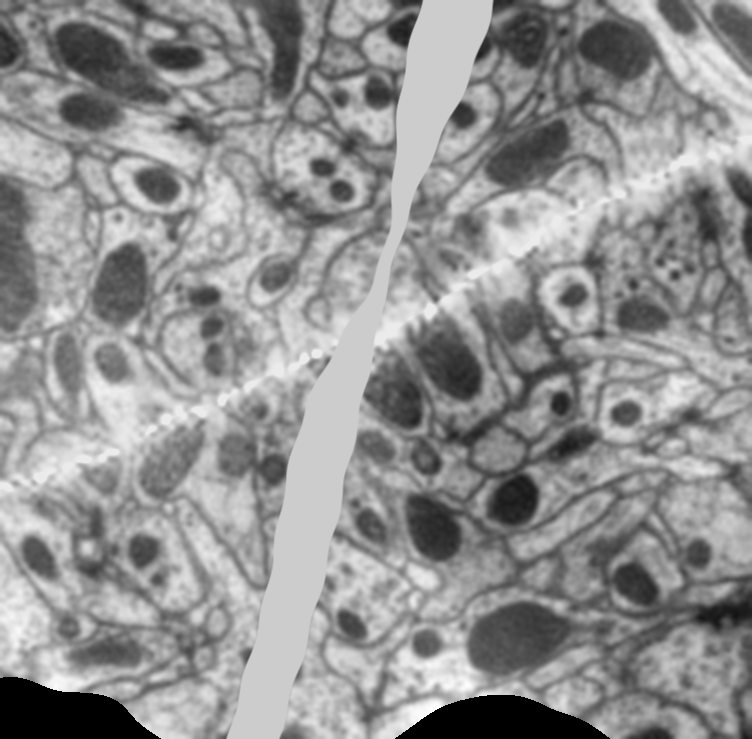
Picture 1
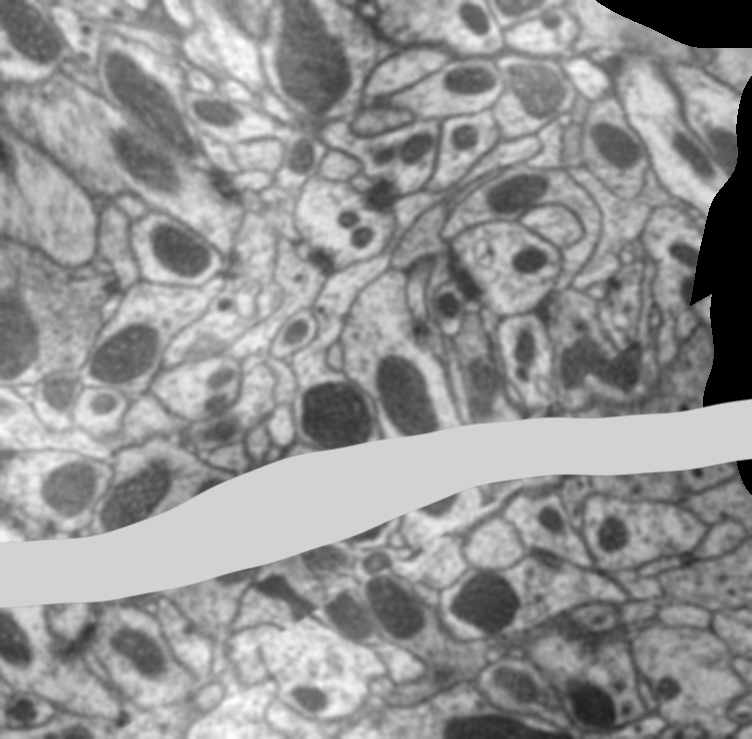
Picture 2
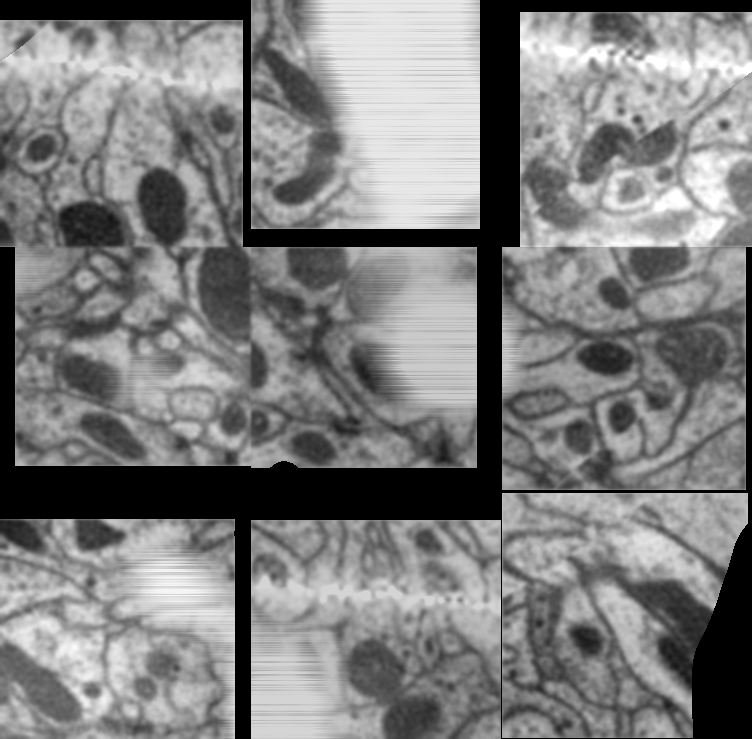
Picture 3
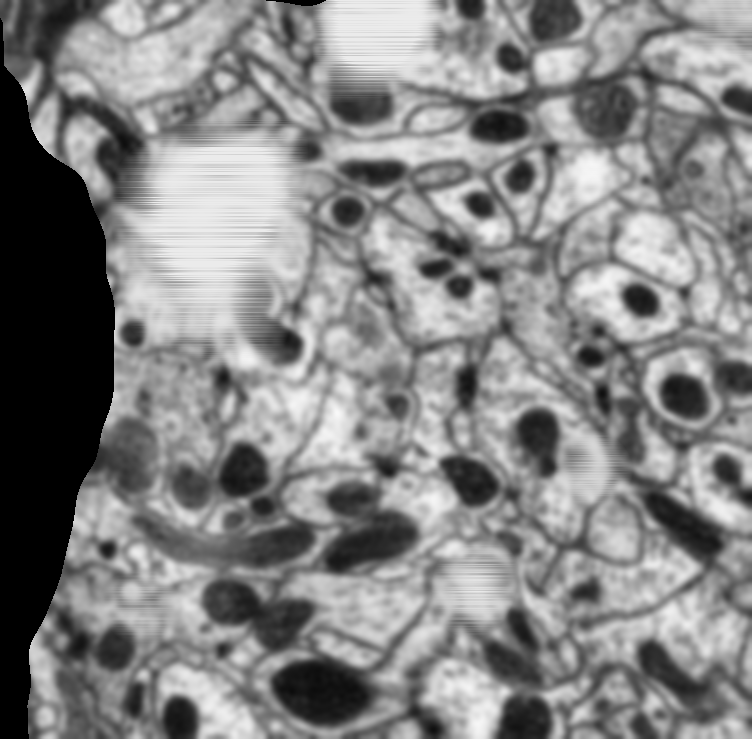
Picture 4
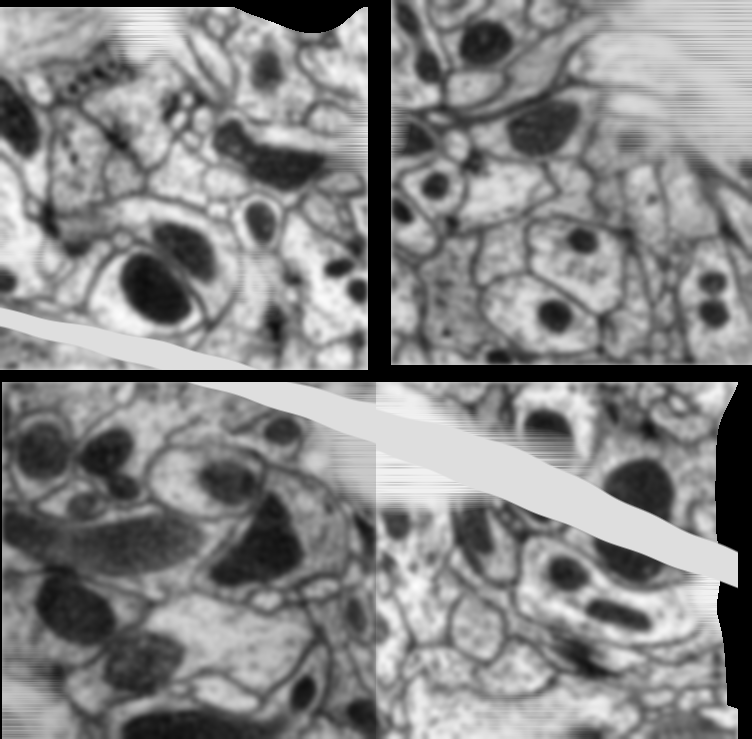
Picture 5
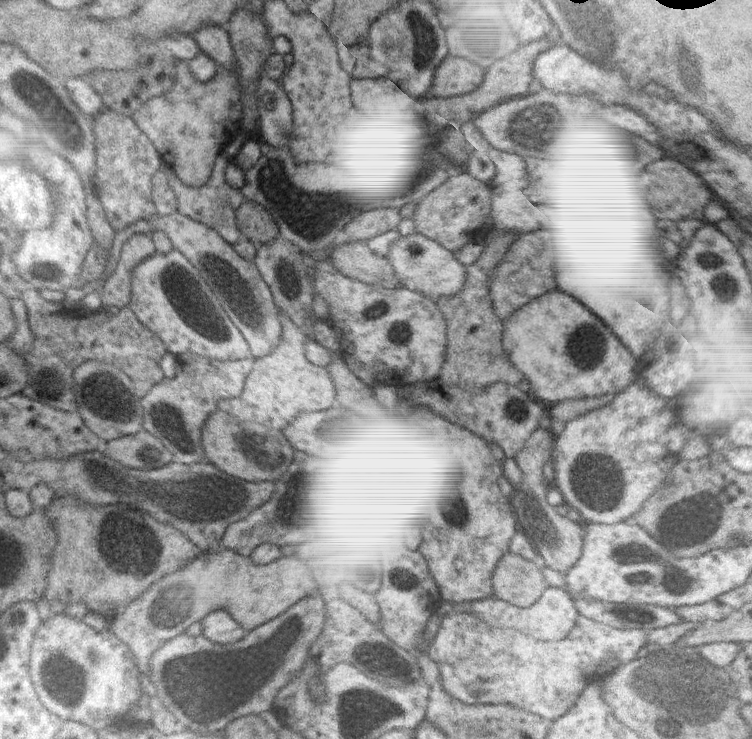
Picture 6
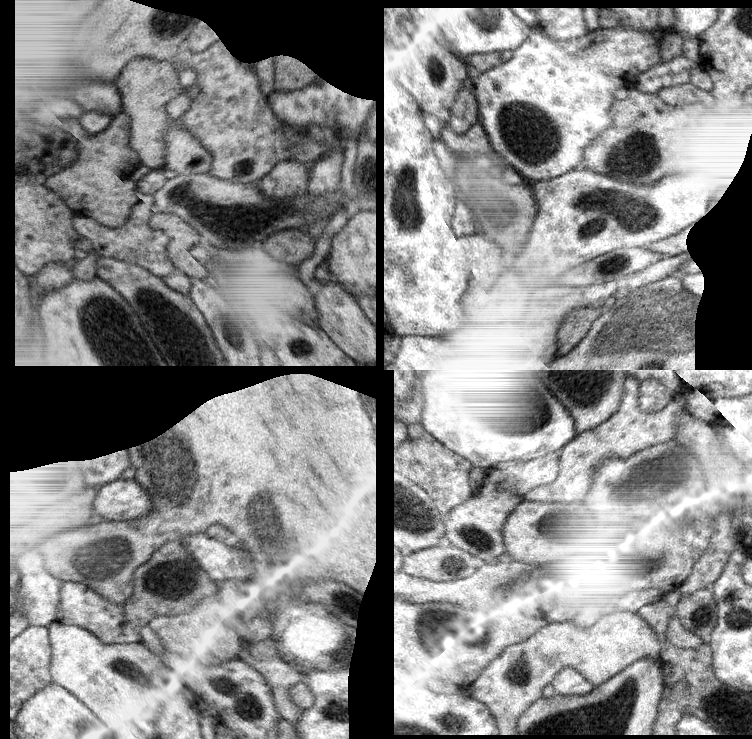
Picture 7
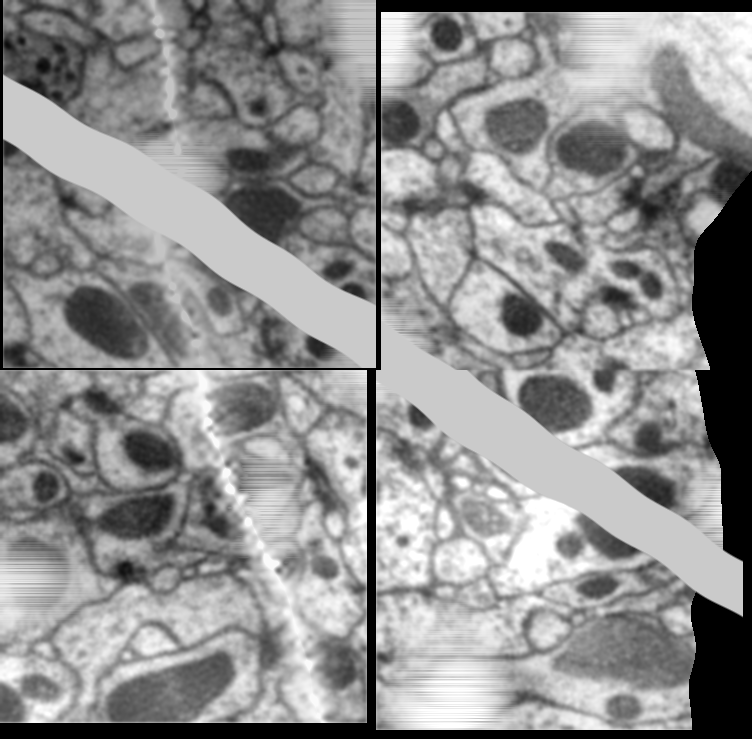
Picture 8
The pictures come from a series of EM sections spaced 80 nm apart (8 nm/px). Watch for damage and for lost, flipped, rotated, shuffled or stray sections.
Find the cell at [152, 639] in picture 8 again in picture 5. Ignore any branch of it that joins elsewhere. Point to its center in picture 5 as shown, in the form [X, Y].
[215, 690]

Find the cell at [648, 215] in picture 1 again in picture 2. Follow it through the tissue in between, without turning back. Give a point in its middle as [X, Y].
[625, 217]

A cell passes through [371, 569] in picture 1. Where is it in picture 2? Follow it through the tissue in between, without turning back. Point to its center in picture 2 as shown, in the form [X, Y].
[322, 672]

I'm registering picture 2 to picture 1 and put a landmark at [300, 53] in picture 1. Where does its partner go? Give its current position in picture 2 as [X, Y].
[330, 115]

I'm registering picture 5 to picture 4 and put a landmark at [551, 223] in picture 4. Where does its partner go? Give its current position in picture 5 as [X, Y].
[471, 234]

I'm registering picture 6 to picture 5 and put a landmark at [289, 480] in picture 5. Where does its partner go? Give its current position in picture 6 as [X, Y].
[312, 461]

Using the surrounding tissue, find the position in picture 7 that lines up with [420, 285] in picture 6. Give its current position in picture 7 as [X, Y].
[338, 333]

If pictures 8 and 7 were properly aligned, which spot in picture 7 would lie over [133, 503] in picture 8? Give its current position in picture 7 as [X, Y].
[544, 573]

